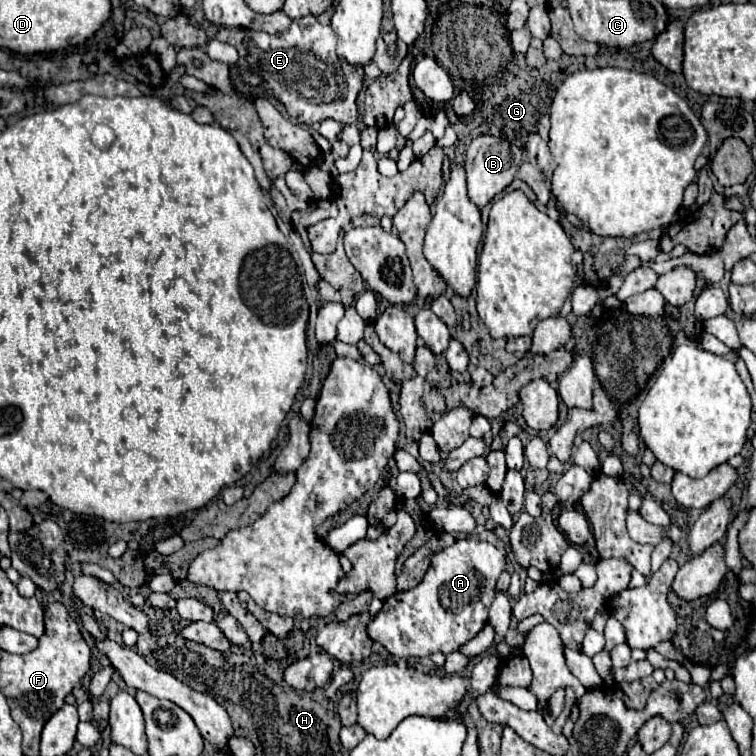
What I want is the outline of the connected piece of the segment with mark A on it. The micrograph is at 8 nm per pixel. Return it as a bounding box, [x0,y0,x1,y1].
[368,538,506,656]

